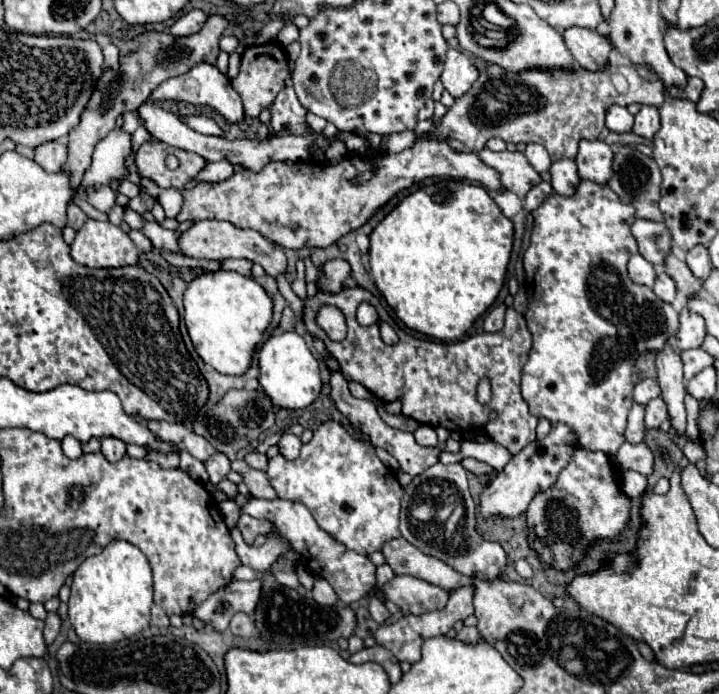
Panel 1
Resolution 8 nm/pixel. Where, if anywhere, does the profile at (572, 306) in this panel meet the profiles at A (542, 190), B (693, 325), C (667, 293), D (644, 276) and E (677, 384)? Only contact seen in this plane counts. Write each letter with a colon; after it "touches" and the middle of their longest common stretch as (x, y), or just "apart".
A: touches (541, 202)
B: touches (678, 324)
C: touches (659, 297)
D: touches (631, 277)
E: touches (662, 348)

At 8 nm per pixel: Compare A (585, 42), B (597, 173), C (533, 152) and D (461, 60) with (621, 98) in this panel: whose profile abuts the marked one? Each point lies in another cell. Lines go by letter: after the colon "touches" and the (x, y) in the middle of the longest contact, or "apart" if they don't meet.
A: touches (589, 69)
B: touches (578, 145)
C: touches (544, 147)
D: touches (469, 87)

